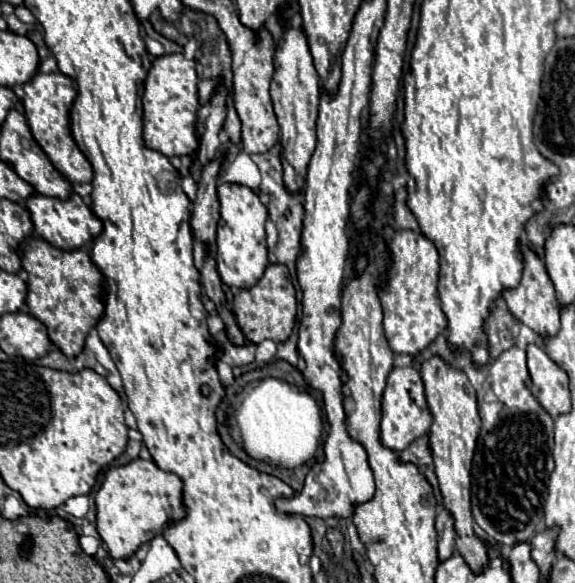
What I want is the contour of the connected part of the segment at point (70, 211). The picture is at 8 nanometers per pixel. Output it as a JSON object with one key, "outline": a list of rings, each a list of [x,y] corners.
{"outline":[[[36,193],[26,201],[26,209],[32,213],[32,223],[34,223],[36,233],[40,233],[50,245],[62,251],[80,249],[86,243],[92,243],[102,233],[102,221],[92,213],[92,209],[76,193],[70,195],[70,199],[66,201]]]}

